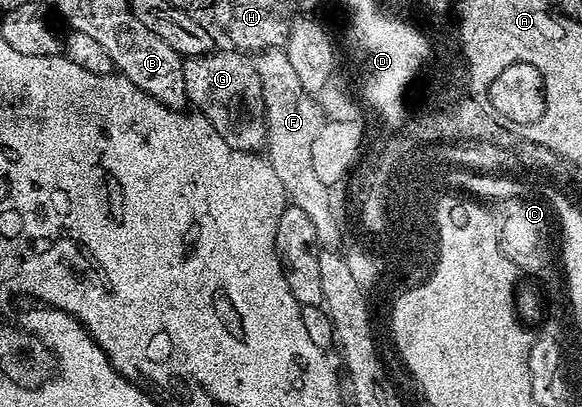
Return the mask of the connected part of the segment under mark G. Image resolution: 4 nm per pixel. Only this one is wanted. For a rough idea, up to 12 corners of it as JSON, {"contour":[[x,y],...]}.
{"contour":[[237,49],[182,60],[189,106],[241,151],[266,146],[262,86]]}

